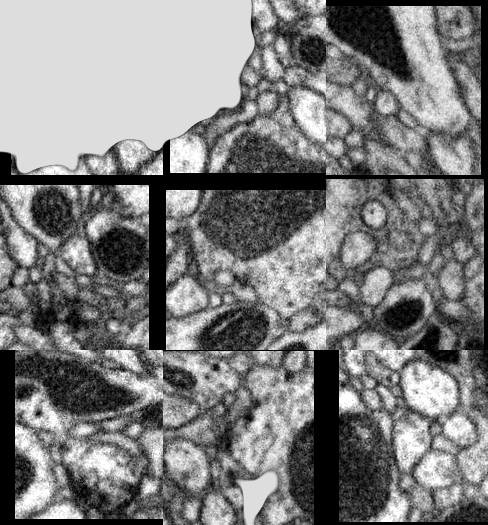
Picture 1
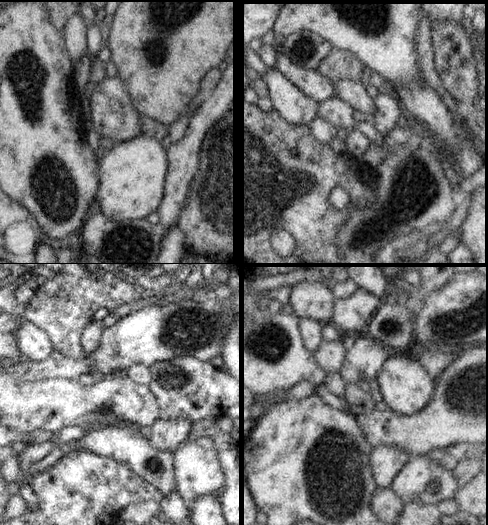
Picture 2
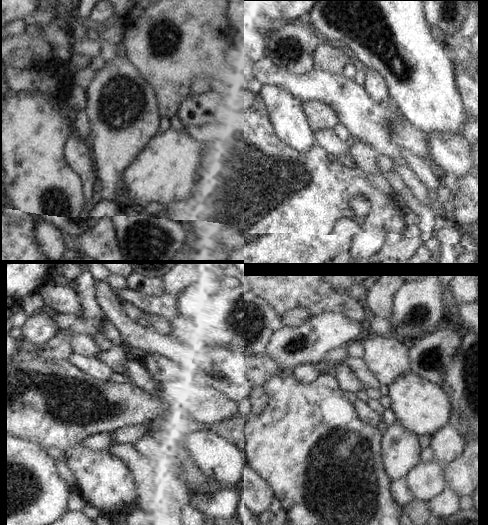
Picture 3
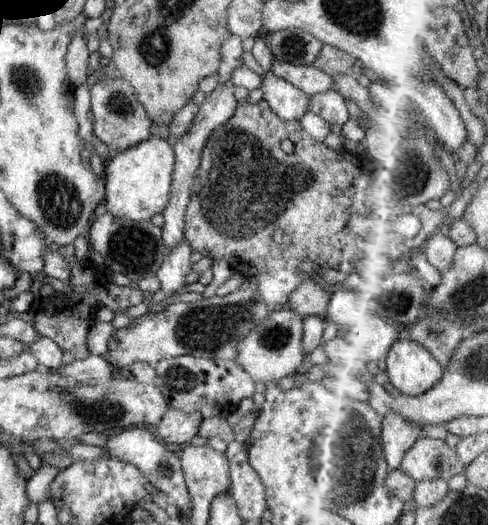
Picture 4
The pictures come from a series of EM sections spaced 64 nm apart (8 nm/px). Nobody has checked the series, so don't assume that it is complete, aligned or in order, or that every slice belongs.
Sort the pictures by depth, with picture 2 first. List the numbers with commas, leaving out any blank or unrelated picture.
2, 4, 1, 3

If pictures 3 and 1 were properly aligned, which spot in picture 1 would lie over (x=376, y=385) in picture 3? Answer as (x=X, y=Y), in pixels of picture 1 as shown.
(x=388, y=372)

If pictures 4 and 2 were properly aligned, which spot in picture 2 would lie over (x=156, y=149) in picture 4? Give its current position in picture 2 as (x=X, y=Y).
(x=154, y=147)

